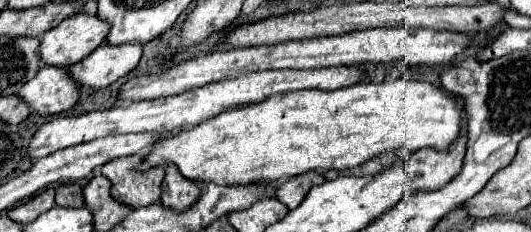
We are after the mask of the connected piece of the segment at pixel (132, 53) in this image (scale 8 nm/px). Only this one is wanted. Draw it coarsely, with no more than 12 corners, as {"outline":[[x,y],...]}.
{"outline":[[99,46],[67,68],[83,90],[127,76],[143,46]]}

